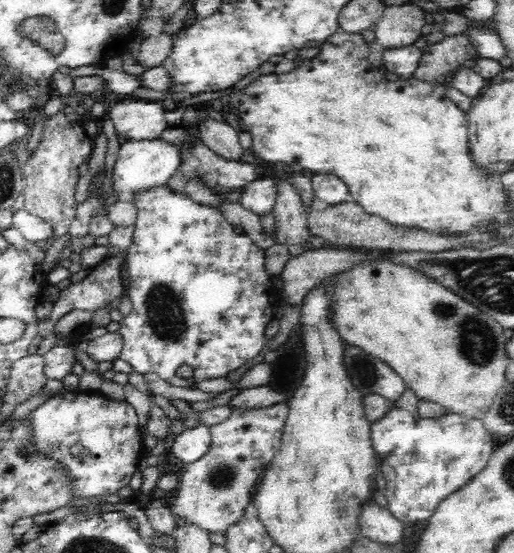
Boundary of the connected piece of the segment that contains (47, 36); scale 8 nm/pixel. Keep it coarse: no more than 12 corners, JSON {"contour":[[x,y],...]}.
{"contour":[[31,17],[18,33],[53,55],[65,48],[65,37],[51,17]]}

